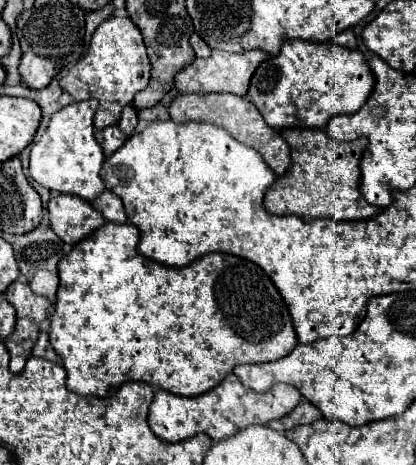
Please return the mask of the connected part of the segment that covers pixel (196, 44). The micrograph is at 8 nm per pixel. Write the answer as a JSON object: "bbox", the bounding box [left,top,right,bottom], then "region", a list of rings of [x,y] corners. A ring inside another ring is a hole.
{"bbox":[190,33,210,57],"region":[[[194,33],[192,37],[190,37],[190,45],[192,45],[192,49],[194,49],[194,53],[196,53],[196,57],[206,57],[206,55],[210,55],[210,47]]]}

